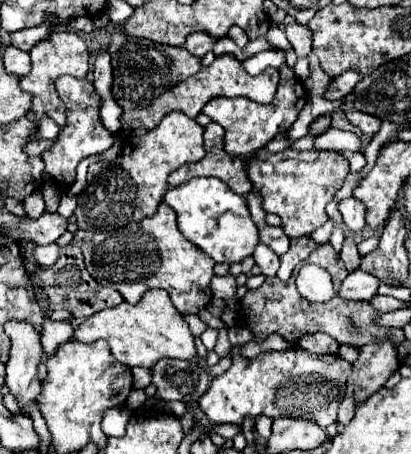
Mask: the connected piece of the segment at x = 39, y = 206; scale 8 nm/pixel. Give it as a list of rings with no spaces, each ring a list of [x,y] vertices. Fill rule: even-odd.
[[[40,191],[32,193],[30,197],[26,197],[24,211],[26,211],[26,217],[30,217],[30,219],[38,219],[44,213],[44,201],[42,201]]]

